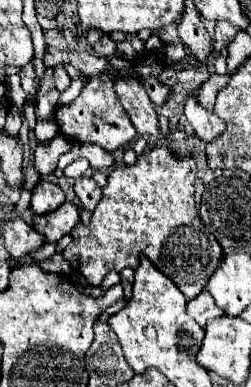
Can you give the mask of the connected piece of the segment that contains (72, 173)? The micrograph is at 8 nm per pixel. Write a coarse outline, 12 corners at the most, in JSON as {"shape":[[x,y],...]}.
{"shape":[[78,158],[64,168],[64,176],[76,180],[90,168],[86,158]]}

